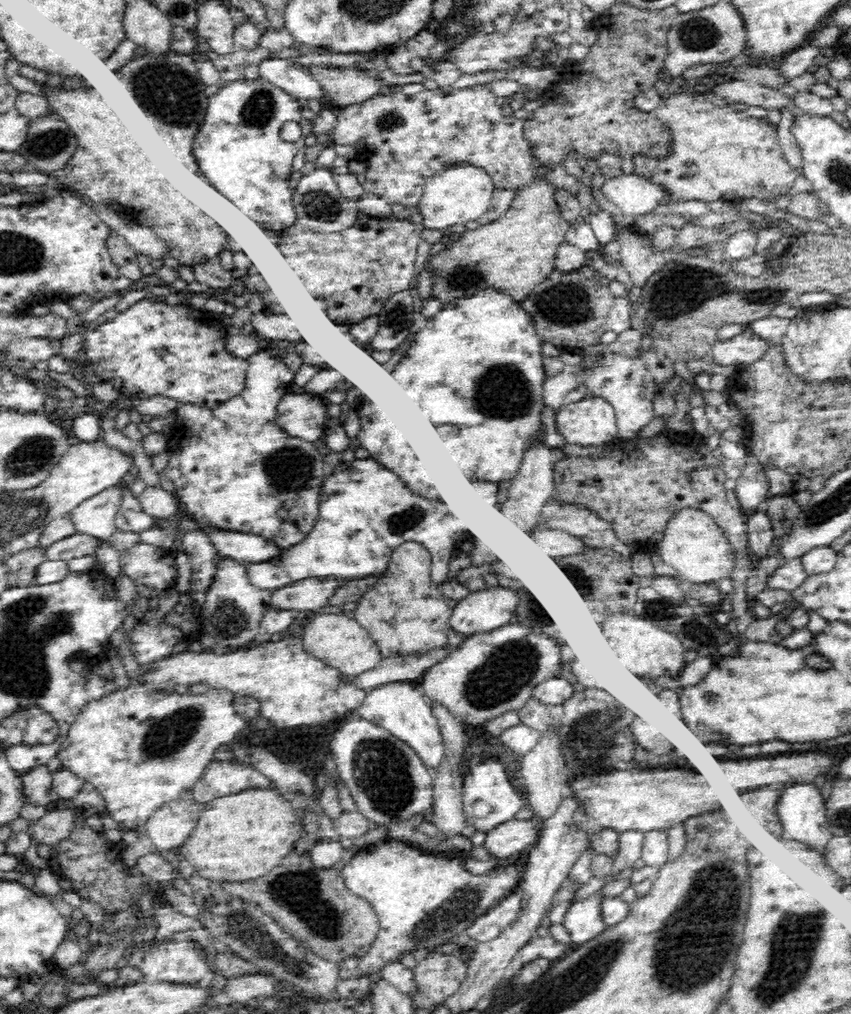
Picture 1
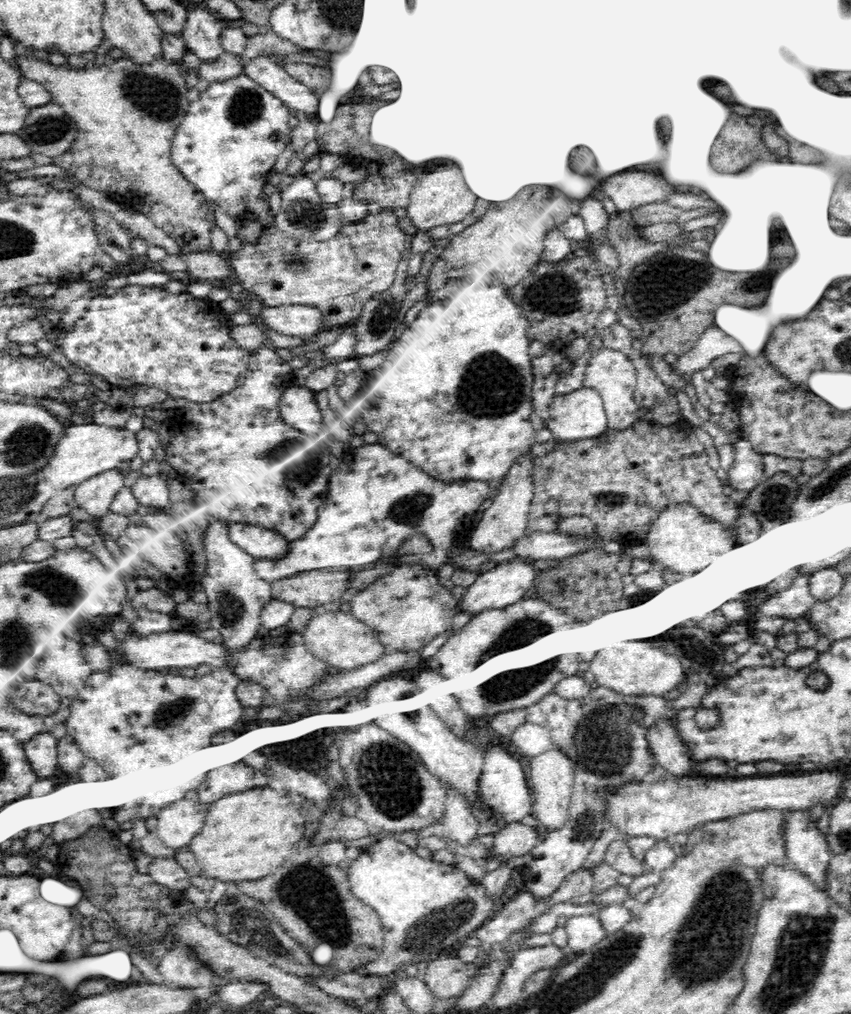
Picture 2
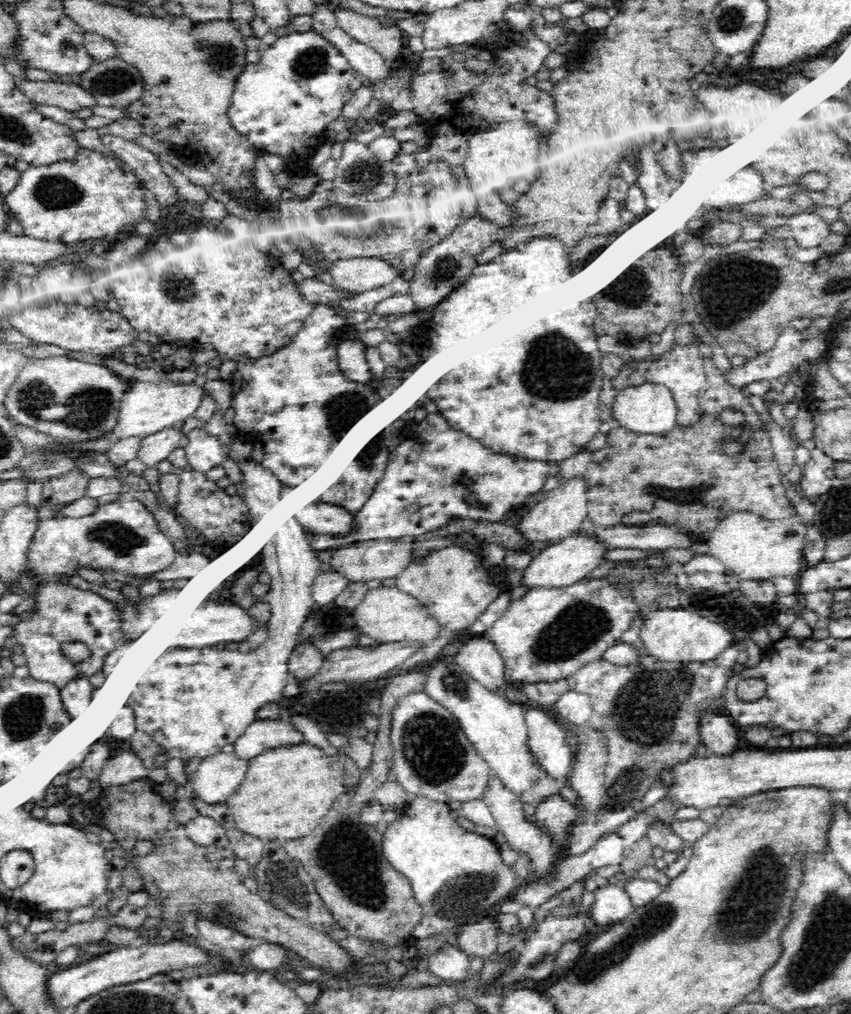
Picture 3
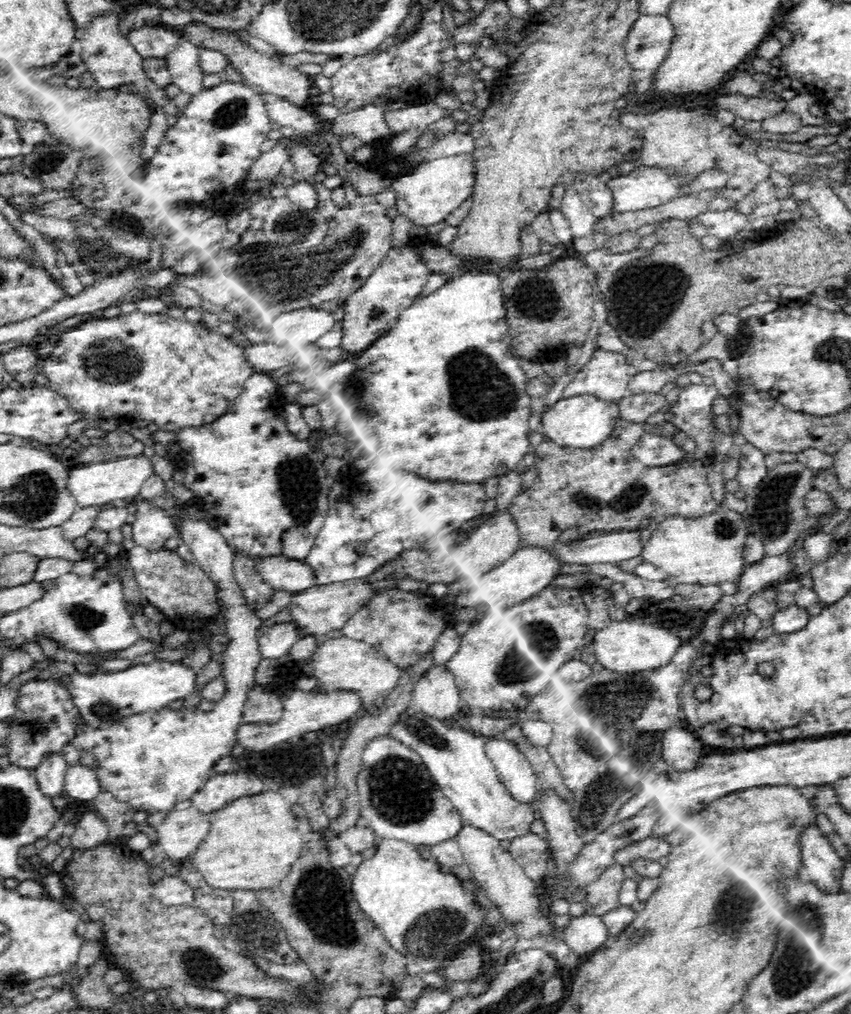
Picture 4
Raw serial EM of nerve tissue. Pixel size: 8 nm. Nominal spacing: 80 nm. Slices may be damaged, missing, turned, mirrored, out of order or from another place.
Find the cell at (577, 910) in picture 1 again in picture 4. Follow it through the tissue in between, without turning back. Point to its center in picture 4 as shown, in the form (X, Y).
(585, 935)

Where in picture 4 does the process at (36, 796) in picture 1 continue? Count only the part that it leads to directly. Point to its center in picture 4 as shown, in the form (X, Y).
(51, 776)

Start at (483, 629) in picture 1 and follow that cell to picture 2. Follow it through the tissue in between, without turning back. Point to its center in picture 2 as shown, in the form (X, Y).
(505, 586)

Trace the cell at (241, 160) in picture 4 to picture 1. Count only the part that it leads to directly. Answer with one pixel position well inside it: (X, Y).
(239, 150)

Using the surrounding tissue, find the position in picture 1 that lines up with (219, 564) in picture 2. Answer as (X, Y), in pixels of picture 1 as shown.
(219, 578)

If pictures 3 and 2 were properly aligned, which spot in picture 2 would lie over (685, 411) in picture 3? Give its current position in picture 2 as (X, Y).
(620, 412)

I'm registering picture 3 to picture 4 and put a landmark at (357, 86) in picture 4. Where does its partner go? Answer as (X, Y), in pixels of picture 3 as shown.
(441, 40)

